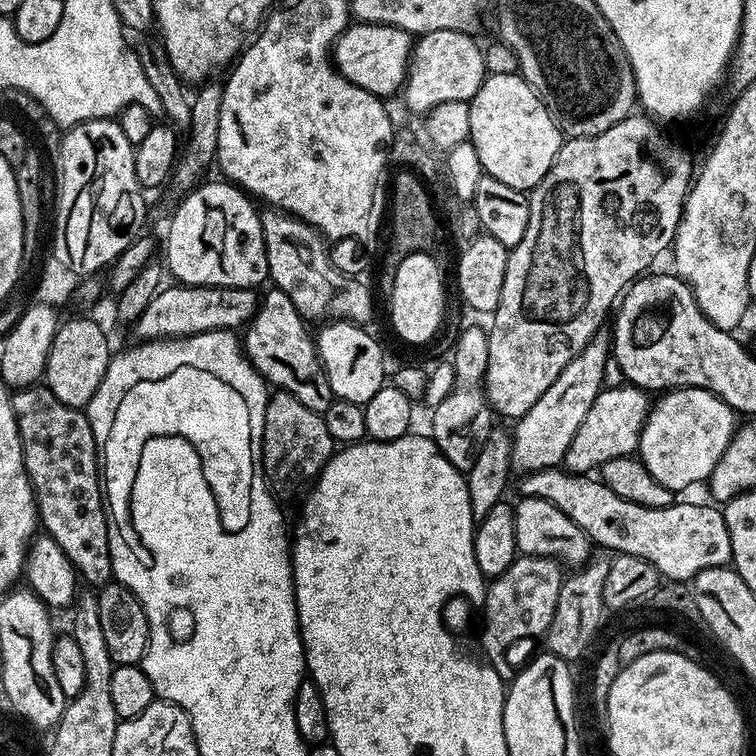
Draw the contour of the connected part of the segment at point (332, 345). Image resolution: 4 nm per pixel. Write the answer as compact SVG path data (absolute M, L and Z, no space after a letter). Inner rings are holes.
M333 320L325 323L324 328L319 333L315 333L316 353L320 356L320 361L324 367L326 378L330 382L330 390L333 397L337 400L345 400L346 402L354 402L355 404L365 404L370 402L370 398L374 398L374 394L378 394L378 390L385 387L386 372L384 376L384 352L380 349L380 344L367 331L367 327L354 324L350 320Z

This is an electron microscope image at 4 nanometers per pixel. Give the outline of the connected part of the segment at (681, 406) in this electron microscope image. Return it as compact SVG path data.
M674 388L665 391L657 400L660 401L651 405L640 431L638 459L644 463L646 470L650 470L650 474L654 474L654 478L658 478L658 482L662 482L662 486L680 494L683 488L688 488L699 480L700 483L707 481L714 466L718 466L718 458L722 458L726 446L732 441L738 427L738 416L729 404L722 402L722 398L701 388Z

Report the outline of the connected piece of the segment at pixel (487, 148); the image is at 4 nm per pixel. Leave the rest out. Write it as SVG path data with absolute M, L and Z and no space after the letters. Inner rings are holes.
M519 74L485 75L478 94L474 94L469 103L469 116L470 143L474 150L478 150L478 162L483 166L484 174L498 178L498 182L506 186L514 186L514 190L531 193L538 186L538 182L546 178L562 143L561 130L536 91Z

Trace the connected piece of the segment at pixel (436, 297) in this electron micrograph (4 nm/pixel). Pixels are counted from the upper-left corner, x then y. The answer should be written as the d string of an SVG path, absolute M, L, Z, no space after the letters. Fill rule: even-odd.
M427 252L410 254L394 274L392 328L408 344L424 344L440 328L444 316L444 276L436 265L435 255Z

